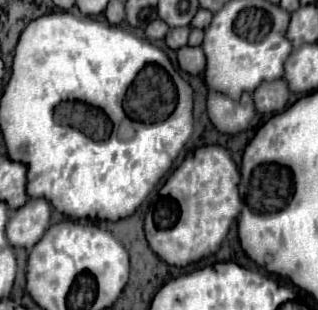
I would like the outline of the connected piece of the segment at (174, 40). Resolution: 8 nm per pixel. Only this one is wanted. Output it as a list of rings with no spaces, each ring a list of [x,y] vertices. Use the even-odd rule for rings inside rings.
[[[178,27],[178,29],[170,29],[168,35],[166,35],[166,45],[170,49],[180,49],[186,45],[188,41],[188,33],[190,33],[190,27]]]

